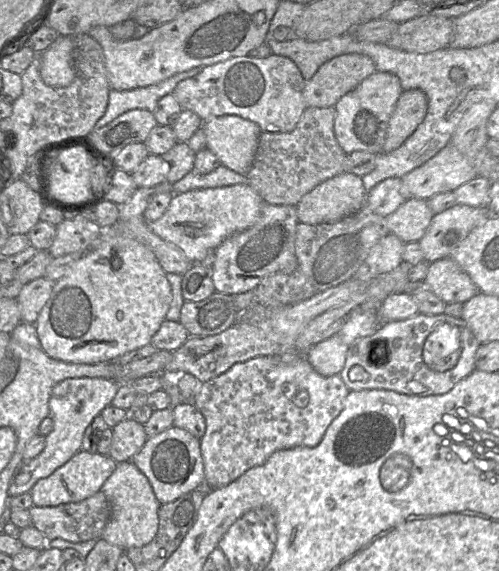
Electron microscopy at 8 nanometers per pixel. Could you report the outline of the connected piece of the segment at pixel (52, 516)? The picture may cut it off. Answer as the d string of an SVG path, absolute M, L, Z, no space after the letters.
M102 491L77 503L61 504L55 507L38 507L32 505L29 509L31 525L38 529L46 541L63 539L73 543L100 539L111 516L111 507Z

